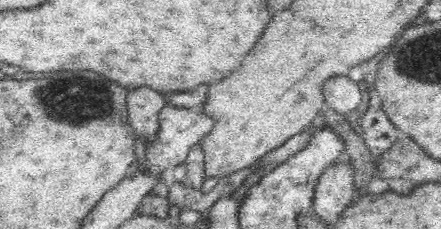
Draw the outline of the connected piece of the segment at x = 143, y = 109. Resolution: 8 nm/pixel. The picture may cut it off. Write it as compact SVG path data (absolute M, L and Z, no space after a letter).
M139 86L127 92L127 110L130 125L135 136L139 135L145 143L151 142L159 128L159 113L164 107L165 97L153 88Z

